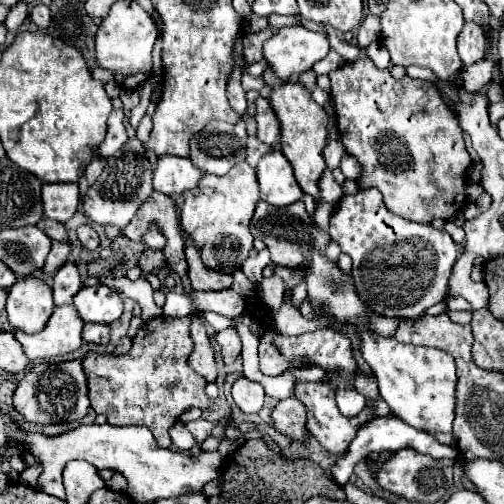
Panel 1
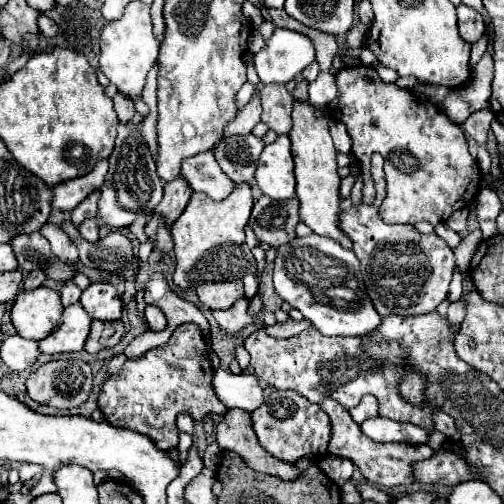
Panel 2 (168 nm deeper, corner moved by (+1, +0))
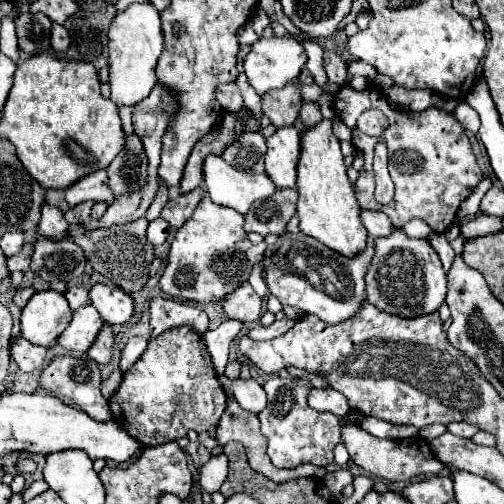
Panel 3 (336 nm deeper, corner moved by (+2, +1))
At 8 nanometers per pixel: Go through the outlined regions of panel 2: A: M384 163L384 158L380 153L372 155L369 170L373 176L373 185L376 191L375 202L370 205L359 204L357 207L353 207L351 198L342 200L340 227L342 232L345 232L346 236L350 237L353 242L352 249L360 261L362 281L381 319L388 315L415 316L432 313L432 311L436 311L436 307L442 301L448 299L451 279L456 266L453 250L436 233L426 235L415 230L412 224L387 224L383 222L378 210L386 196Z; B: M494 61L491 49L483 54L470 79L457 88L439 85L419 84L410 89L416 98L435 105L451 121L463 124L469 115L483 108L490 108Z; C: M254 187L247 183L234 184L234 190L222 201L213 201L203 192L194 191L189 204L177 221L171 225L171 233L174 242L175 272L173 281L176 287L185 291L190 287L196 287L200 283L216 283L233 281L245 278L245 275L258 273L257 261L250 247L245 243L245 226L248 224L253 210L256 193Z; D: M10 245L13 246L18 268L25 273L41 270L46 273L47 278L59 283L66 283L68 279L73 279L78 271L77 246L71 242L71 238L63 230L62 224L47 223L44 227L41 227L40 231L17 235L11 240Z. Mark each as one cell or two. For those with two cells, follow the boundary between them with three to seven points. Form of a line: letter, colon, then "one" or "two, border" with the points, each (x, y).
A: one
B: one
C: one
D: two, border (39, 232), (48, 241), (54, 256), (76, 265)

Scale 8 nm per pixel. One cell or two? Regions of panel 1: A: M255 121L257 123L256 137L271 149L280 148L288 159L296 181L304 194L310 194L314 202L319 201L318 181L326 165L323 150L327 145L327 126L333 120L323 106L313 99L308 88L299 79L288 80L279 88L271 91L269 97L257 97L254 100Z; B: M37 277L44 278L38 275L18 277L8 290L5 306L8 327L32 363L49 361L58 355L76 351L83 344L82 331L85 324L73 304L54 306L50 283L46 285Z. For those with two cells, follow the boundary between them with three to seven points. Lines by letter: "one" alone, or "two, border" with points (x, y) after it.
A: two, border (267, 99), (279, 123), (280, 147)
B: two, border (55, 306), (48, 320), (39, 330), (26, 332), (20, 328), (10, 328)

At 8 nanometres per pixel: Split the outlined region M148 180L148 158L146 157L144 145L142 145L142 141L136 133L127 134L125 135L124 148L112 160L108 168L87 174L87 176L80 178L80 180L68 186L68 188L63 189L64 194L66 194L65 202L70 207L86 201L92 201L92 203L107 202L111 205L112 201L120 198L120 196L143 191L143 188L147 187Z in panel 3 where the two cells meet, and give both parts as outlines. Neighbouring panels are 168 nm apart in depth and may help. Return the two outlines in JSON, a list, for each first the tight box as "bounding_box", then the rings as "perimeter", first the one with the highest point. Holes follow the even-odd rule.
[{"bounding_box":[105,133,149,199],"perimeter":[[[136,133],[125,135],[125,146],[105,169],[114,199],[143,191],[149,180],[148,158]]]},{"bounding_box":[63,169,115,207],"perimeter":[[[105,169],[87,174],[63,190],[66,194],[65,202],[70,207],[86,201],[107,202],[111,205],[112,201],[115,200],[110,187],[108,187],[108,175]]]}]

